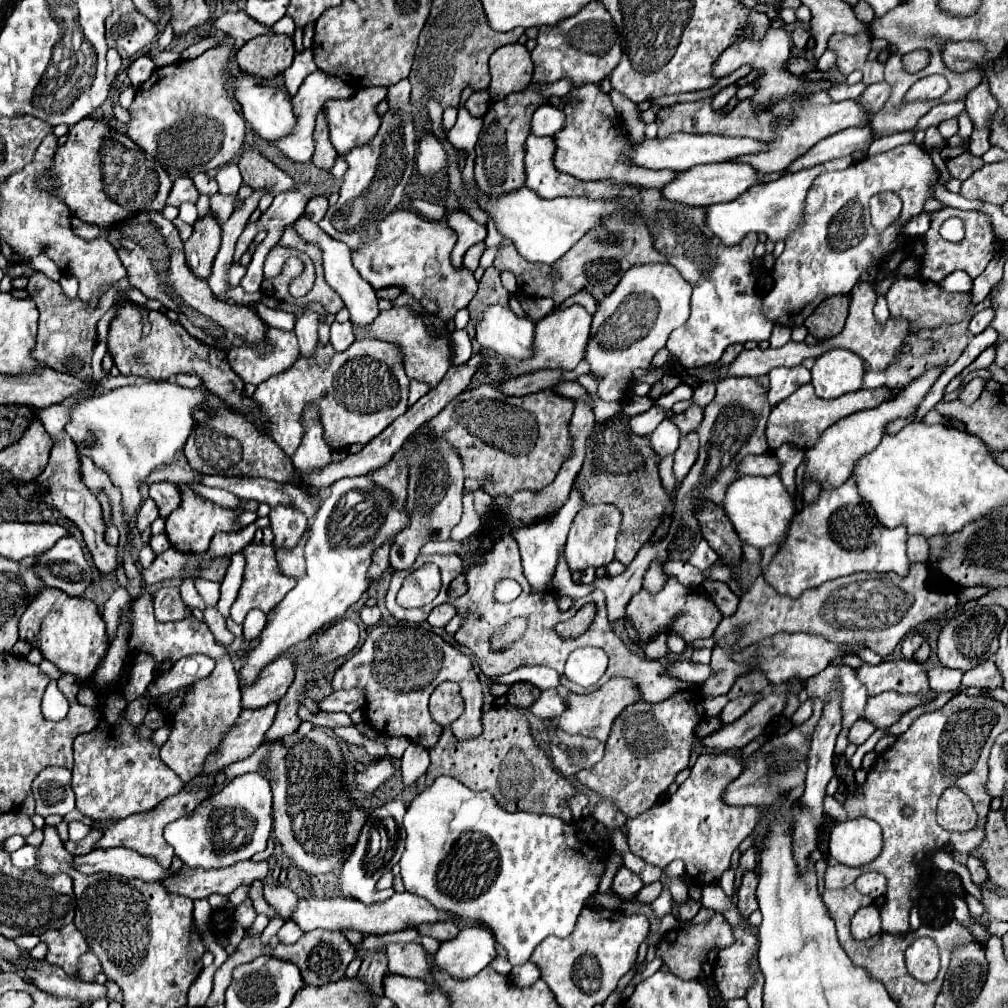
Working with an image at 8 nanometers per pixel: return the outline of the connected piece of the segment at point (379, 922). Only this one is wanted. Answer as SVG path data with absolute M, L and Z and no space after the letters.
M409 892L403 894L393 894L389 900L383 904L361 904L359 900L353 898L331 898L331 900L299 900L293 914L289 916L303 932L315 930L315 928L325 928L325 930L339 930L339 928L355 928L361 934L385 934L385 932L397 932L397 930L407 930L411 924L421 924L421 922L437 922L437 920L453 920L451 916L445 916L445 912L437 912L427 900L421 900L419 896L413 896Z

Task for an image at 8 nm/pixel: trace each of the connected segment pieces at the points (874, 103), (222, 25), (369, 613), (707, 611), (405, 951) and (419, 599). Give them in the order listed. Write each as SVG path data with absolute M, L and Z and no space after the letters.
M879 82L879 84L867 86L863 94L865 94L865 102L861 102L861 104L865 106L865 110L867 110L869 114L873 114L873 112L881 110L881 106L885 104L885 100L887 100L889 94L891 94L891 88L889 88L889 84Z
M245 12L223 14L221 18L217 18L211 24L215 24L217 30L221 30L221 32L225 32L225 34L233 36L235 40L241 40L241 42L249 42L251 38L269 32L269 28L261 26L259 22L255 22L253 18L249 18Z
M363 606L363 608L361 608L361 620L363 620L365 626L373 626L373 624L377 624L379 618L381 618L381 612L379 612L377 606L373 606L373 608Z
M669 576L663 590L655 596L651 596L649 592L643 592L643 590L637 596L633 596L633 602L629 602L629 606L627 606L627 616L633 622L635 630L639 632L641 642L649 642L659 632L671 630L671 632L677 632L687 644L691 644L697 638L713 636L715 628L719 626L719 622L723 618L719 614L717 606L707 596L703 596L697 588L679 584L675 576Z
M415 942L389 944L387 946L387 958L389 958L389 972L425 980L429 984L429 988L433 988L433 978L429 972L427 954L419 944L415 944Z
M435 564L421 566L409 574L397 594L397 604L401 608L419 608L435 600L441 590L441 572Z

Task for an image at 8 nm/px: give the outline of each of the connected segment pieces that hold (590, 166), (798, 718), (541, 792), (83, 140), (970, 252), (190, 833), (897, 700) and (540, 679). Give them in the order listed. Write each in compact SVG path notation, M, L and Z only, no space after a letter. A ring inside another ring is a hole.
M585 84L581 88L573 88L569 92L577 104L565 104L563 98L551 96L549 104L557 106L565 114L565 126L553 134L553 140L557 144L553 166L559 172L571 174L579 180L615 180L615 182L641 182L637 186L641 188L663 188L675 172L669 170L649 170L649 168L637 168L635 164L629 164L625 156L621 156L621 150L625 144L629 144L629 136L625 128L619 122L619 116L605 92L601 92L595 84Z
M811 699L806 700L801 704L799 709L791 717L793 724L800 724L807 721L813 714L813 702Z
M495 708L483 714L483 734L479 738L457 742L453 732L445 728L435 748L429 750L431 764L427 770L427 786L439 776L453 776L473 792L489 792L497 804L509 812L535 812L561 816L571 820L567 800L577 792L575 784L553 766L551 758L533 744L529 720L519 708Z
M85 118L69 128L67 144L59 146L53 170L49 176L39 178L39 186L57 184L57 196L77 218L107 230L139 212L161 212L165 208L171 180L161 172L157 162L147 160L141 148L125 134L111 132L103 120Z
M943 206L935 212L929 214L931 218L931 226L929 230L925 232L925 252L921 256L921 276L925 280L933 280L933 282L941 282L947 274L955 272L955 270L963 270L967 272L971 278L977 278L985 268L987 264L1003 252L1003 244L997 240L993 228L991 228L991 218L985 216L985 214L979 214L979 212L961 212L961 210L955 210L955 208L949 208L949 206ZM947 218L961 218L963 224L965 224L965 238L957 244L951 244L947 240L943 240L939 236L939 228L941 224L947 220Z
M253 772L233 778L221 792L205 800L205 804L199 804L193 814L171 822L165 828L165 840L189 868L227 868L251 860L255 852L261 852L271 834L271 826L271 788L261 772Z
M883 692L867 700L867 706L861 718L871 722L877 728L889 728L911 708L927 704L925 696L927 692L921 692L917 696L897 696L895 692Z
M525 666L525 668L513 670L509 674L503 674L503 676L497 676L497 678L489 678L491 684L507 684L507 686L515 684L515 682L521 682L521 680L537 686L539 690L557 688L557 684L559 684L557 672L553 672L547 666Z

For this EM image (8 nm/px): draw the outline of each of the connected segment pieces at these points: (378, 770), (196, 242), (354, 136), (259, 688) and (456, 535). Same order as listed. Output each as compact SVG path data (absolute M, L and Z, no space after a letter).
M389 758L383 760L375 760L371 762L363 772L357 772L355 776L355 786L357 790L361 790L365 796L371 794L379 784L383 784L387 778L391 778L395 772L395 766Z
M207 214L193 226L193 236L185 242L187 266L197 278L201 280L209 278L219 244L221 244L221 226Z
M369 87L367 90L359 90L355 98L351 100L331 100L325 102L325 106L321 110L325 110L325 118L327 118L327 126L329 126L329 138L333 148L337 150L337 154L345 156L349 152L349 148L361 146L365 144L365 140L371 140L377 134L379 128L379 116L375 112L377 104L381 99L385 99L387 88L385 87Z
M277 658L263 668L255 682L241 684L241 708L263 708L285 696L293 682L293 660Z
M468 489L463 493L463 515L460 523L451 532L452 540L465 540L481 527L481 516L474 508L473 492L474 490Z

